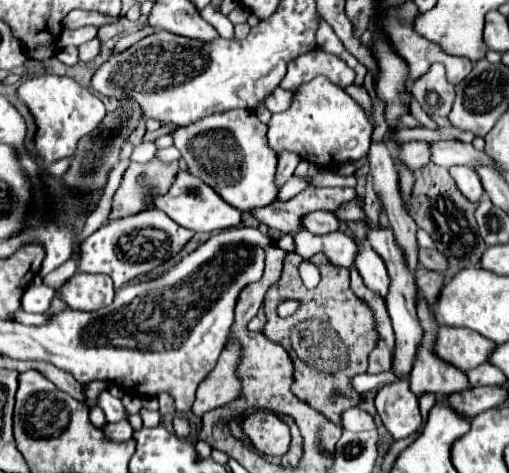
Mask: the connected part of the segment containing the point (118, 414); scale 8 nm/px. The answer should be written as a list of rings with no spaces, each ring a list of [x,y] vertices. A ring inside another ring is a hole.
[[[103,389],[103,393],[97,397],[97,405],[103,409],[103,413],[105,413],[105,417],[107,417],[109,423],[117,423],[117,421],[127,419],[125,417],[127,411],[125,411],[121,399],[119,397],[113,397],[107,389]]]

